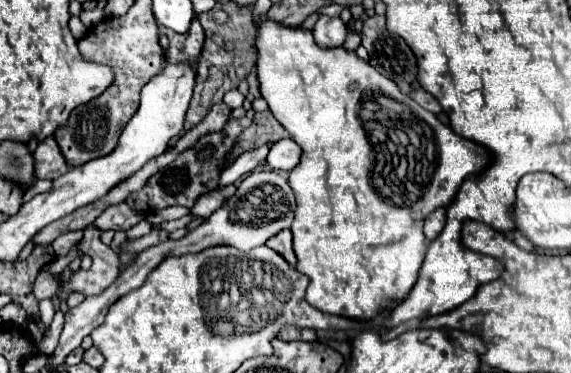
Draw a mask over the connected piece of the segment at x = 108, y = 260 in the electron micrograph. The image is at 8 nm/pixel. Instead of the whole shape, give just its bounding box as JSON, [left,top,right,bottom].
[60,226,122,294]

